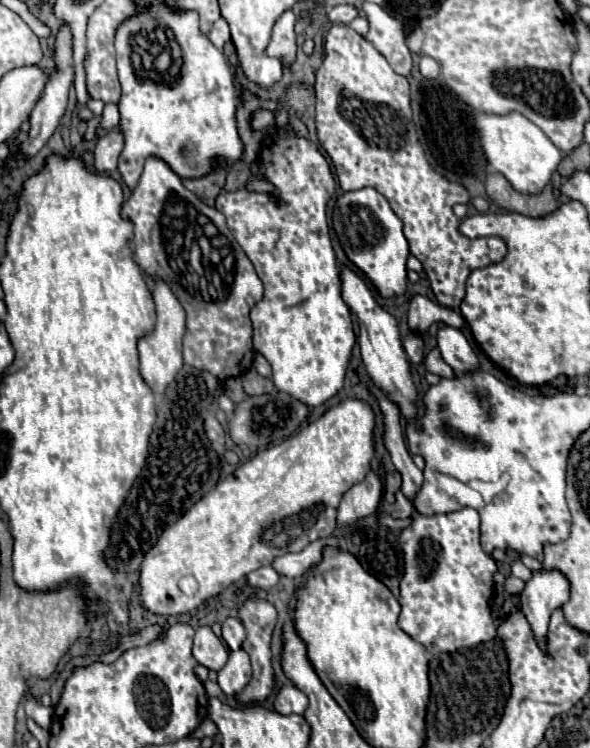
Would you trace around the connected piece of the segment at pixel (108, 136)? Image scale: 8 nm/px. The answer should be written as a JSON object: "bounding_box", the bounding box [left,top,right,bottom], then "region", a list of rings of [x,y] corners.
{"bounding_box":[95,129,125,173],"region":[[[121,129],[107,131],[95,145],[95,169],[101,173],[115,171],[123,143],[125,143],[125,139],[123,139]]]}

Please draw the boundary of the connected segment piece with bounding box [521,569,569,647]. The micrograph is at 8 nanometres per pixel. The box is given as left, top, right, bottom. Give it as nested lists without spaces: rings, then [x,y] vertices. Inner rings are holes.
[[[557,569],[533,571],[521,593],[521,609],[533,627],[539,645],[545,645],[547,623],[553,609],[561,607],[569,599],[569,581]]]

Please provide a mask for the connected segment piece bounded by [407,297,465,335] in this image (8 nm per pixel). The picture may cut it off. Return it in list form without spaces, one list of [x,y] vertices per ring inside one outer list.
[[[413,297],[409,301],[407,319],[409,319],[409,329],[419,335],[423,335],[429,329],[429,325],[437,323],[437,321],[443,321],[447,325],[463,325],[465,323],[459,313],[455,313],[447,307],[441,307],[427,297]]]

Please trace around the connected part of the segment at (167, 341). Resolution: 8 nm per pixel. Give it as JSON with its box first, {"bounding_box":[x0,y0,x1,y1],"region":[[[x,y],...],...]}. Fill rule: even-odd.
{"bounding_box":[139,279,185,395],"region":[[[153,279],[153,297],[157,307],[157,319],[151,333],[139,339],[139,361],[141,361],[141,377],[153,389],[155,395],[163,393],[165,387],[175,379],[177,371],[183,365],[181,359],[181,339],[185,333],[185,309],[171,291],[171,287],[163,279]]]}

